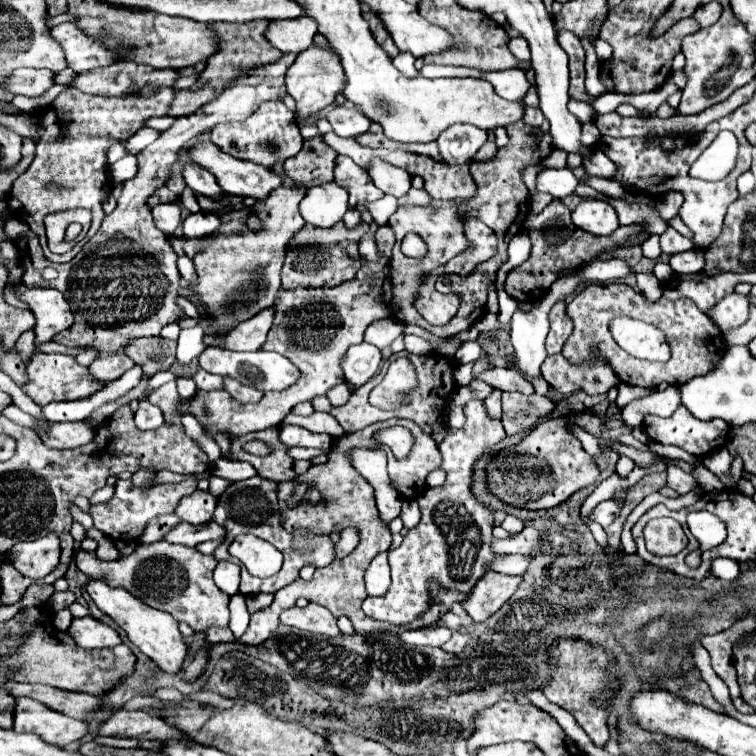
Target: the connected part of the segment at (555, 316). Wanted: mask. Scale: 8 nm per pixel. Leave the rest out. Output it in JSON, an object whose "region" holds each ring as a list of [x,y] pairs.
{"region":[[[558,302],[549,312],[550,331],[546,338],[546,352],[548,354],[558,354],[562,352],[566,338],[572,332],[572,320],[566,314],[564,302]]]}

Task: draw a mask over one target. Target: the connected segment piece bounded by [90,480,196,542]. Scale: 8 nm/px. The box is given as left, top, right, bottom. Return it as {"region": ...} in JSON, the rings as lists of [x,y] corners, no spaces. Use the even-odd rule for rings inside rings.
{"region":[[[118,480],[114,486],[114,496],[104,504],[90,506],[90,516],[94,518],[94,528],[100,530],[112,542],[138,542],[150,518],[172,514],[180,498],[192,494],[194,490],[196,490],[196,480],[184,480],[178,484],[158,484],[150,490],[136,488],[132,480]]]}

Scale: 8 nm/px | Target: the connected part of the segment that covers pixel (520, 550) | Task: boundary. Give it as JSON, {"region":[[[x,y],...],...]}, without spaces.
{"region":[[[526,526],[516,538],[504,538],[504,540],[494,540],[494,550],[498,554],[536,554],[540,544],[544,542],[542,534],[534,526]]]}

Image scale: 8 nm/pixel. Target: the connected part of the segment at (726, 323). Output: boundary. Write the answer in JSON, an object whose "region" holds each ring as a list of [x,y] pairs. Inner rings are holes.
{"region":[[[730,294],[726,298],[722,298],[712,312],[712,320],[714,324],[718,324],[718,328],[724,332],[728,328],[736,328],[742,322],[746,322],[748,318],[748,306],[750,300],[748,296],[740,296],[740,294]]]}

